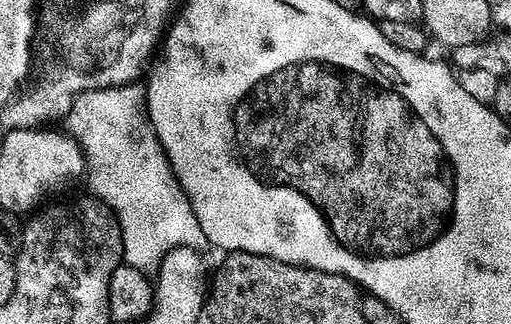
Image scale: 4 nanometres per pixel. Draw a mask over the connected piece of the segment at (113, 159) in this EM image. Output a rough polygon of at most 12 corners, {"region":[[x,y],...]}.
{"region":[[141,83],[85,92],[68,131],[122,259],[207,247]]}

